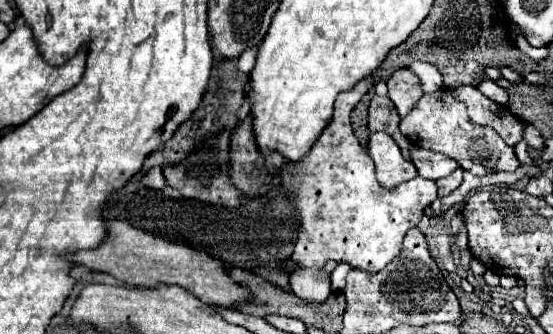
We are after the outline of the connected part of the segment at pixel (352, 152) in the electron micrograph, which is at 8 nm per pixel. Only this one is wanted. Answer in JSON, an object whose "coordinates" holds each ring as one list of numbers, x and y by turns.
{"coordinates":[[373,76,363,78,355,84,355,88,341,92,335,100,335,114,329,126,323,130,321,138,315,142,315,148,301,158,299,162,287,162,285,168,281,168,281,180,279,184,289,190,289,200,293,202,299,218,299,238,295,244,295,250,291,254,293,262,301,266,299,272,291,274,291,288,293,294,307,302,325,302,331,294,331,275,319,276,319,268,327,260,341,260,351,264,353,268,365,270,365,272,379,272,383,270,393,258,399,256,405,232,419,224,425,208,437,198,437,184,433,180,425,180,421,176,415,176,413,180,401,182,397,188,381,188,375,178,373,160,363,150,359,140,355,138,349,122,349,114,355,108,355,104,373,88]]}

